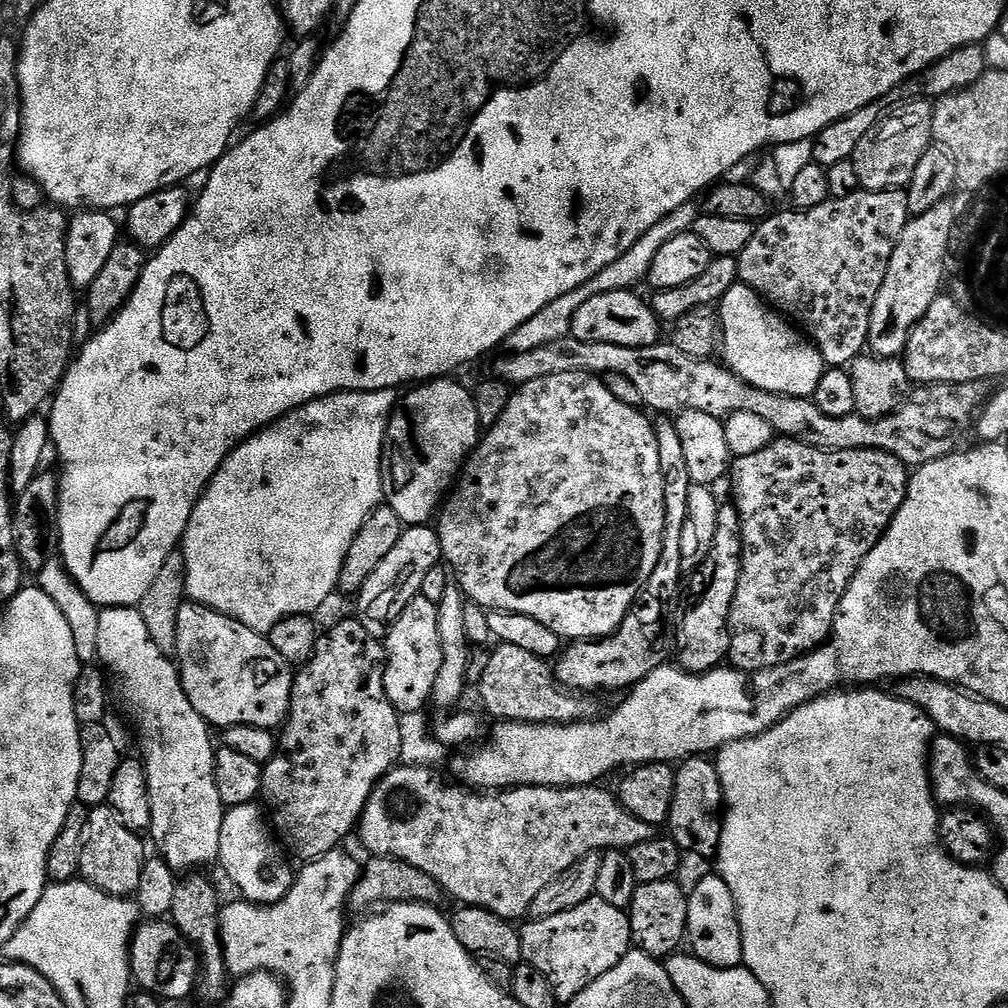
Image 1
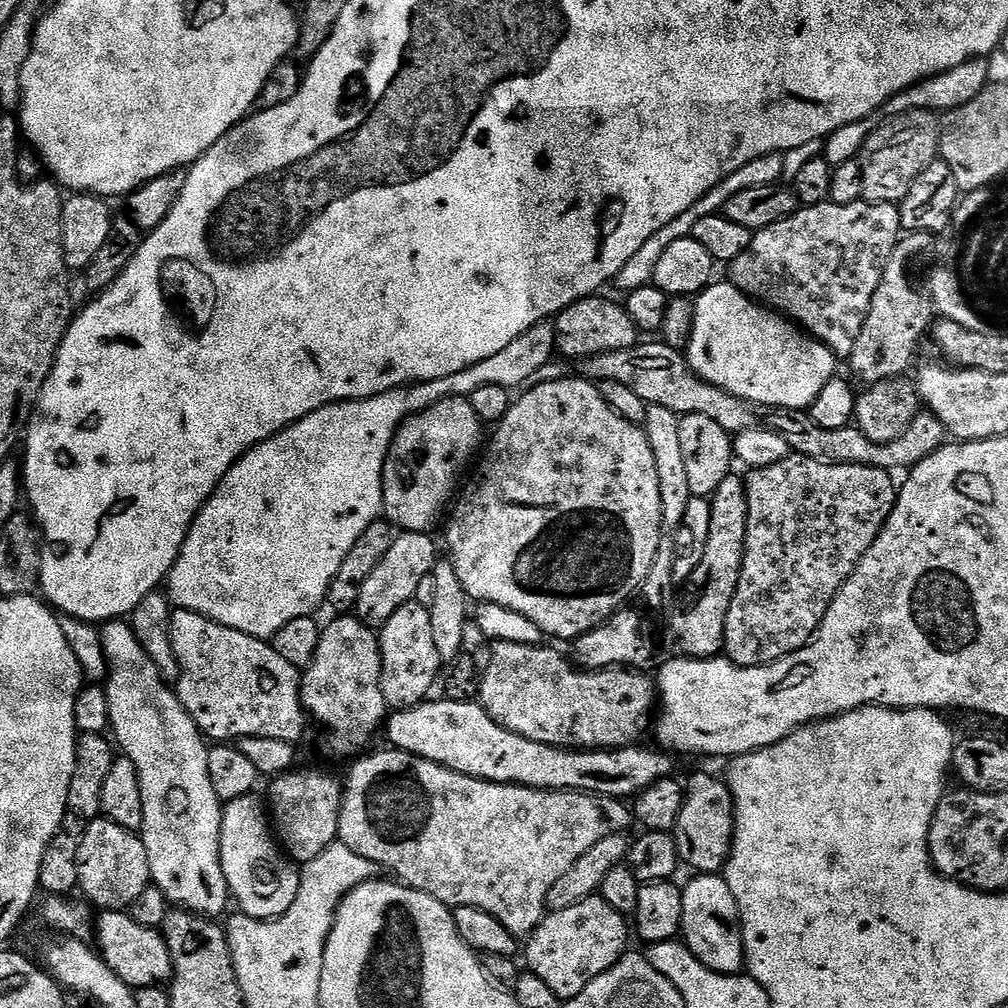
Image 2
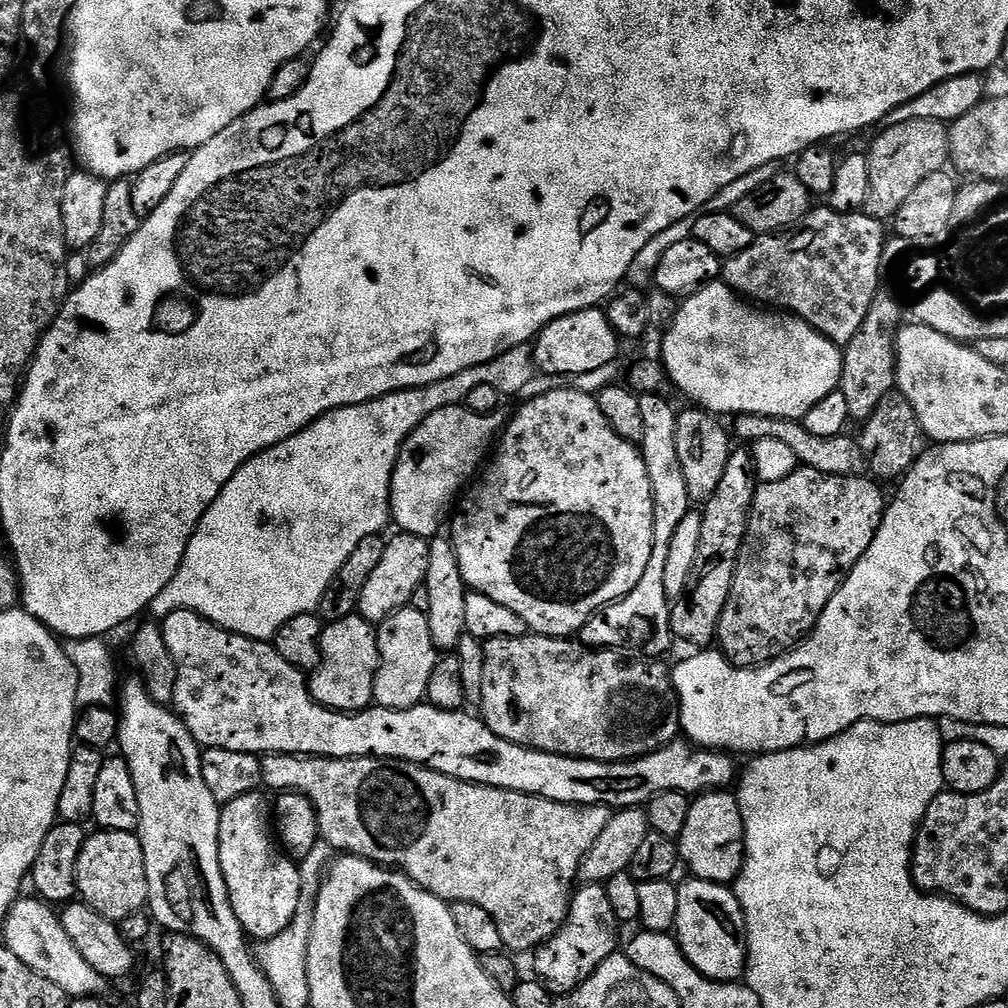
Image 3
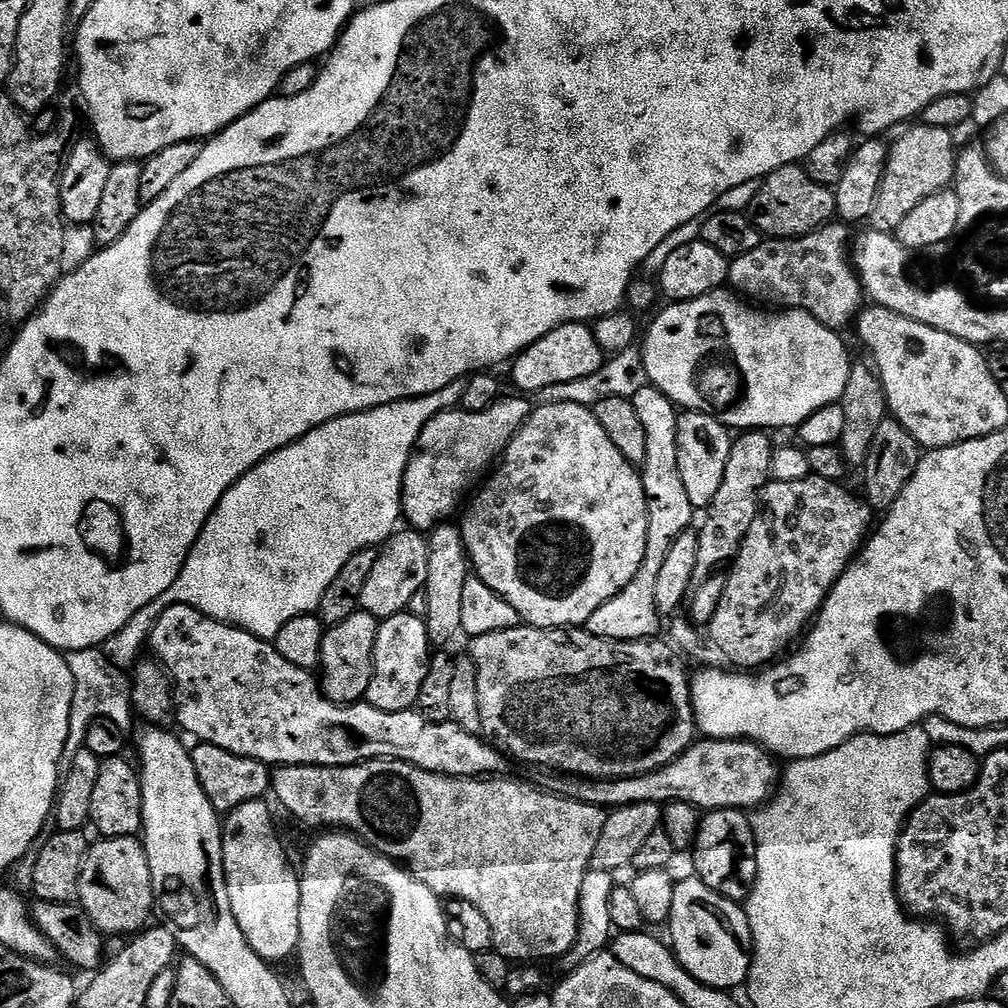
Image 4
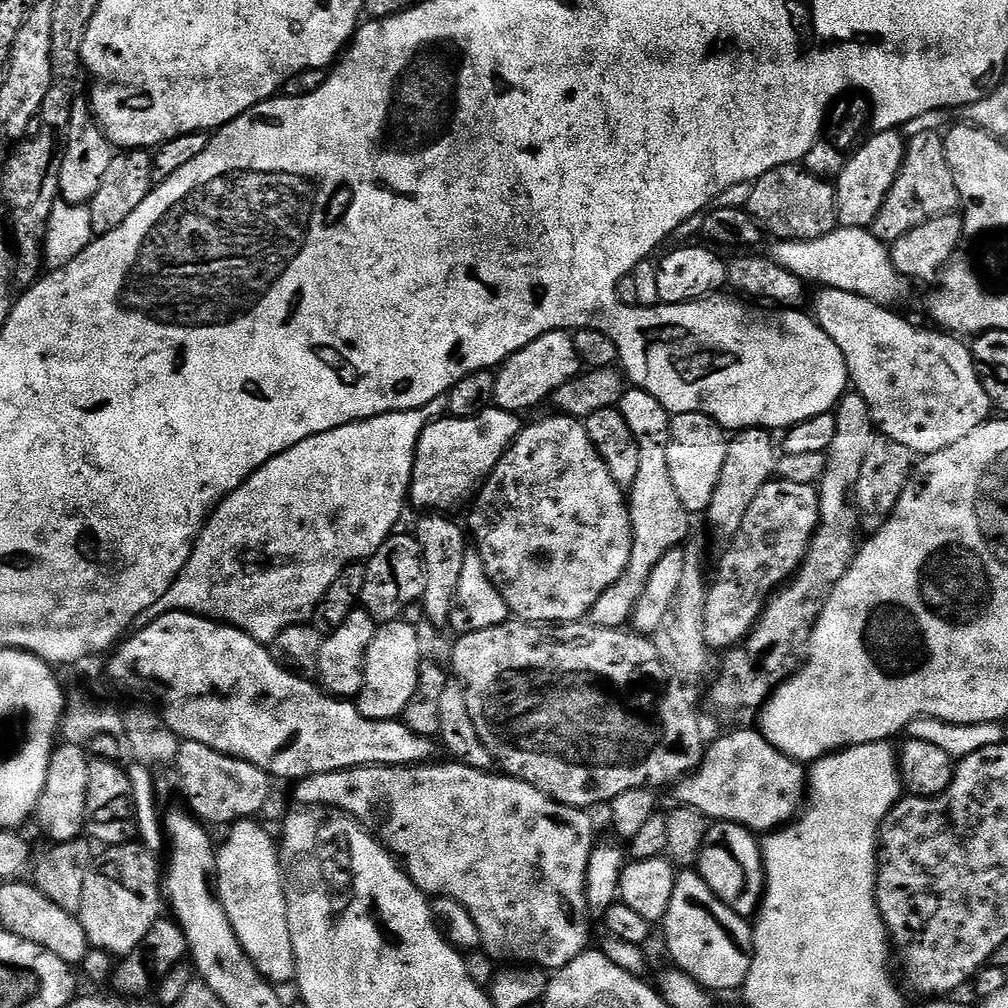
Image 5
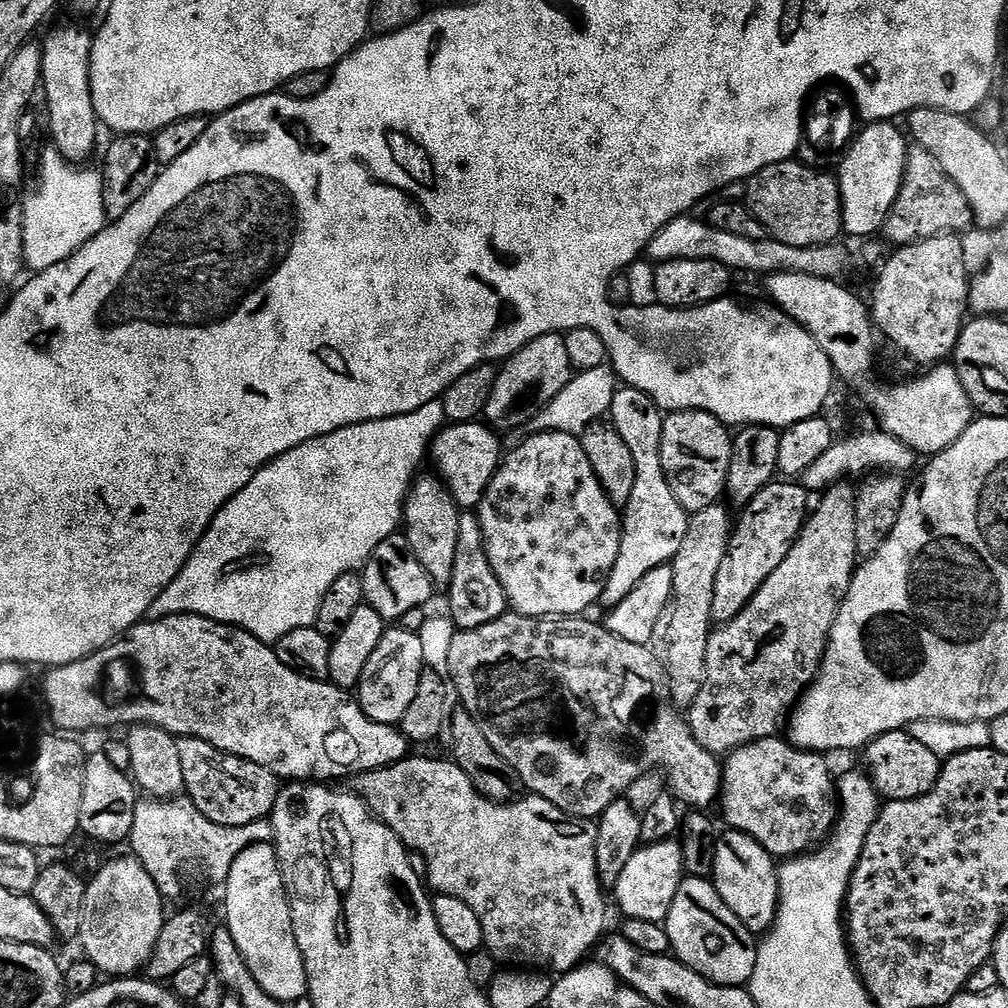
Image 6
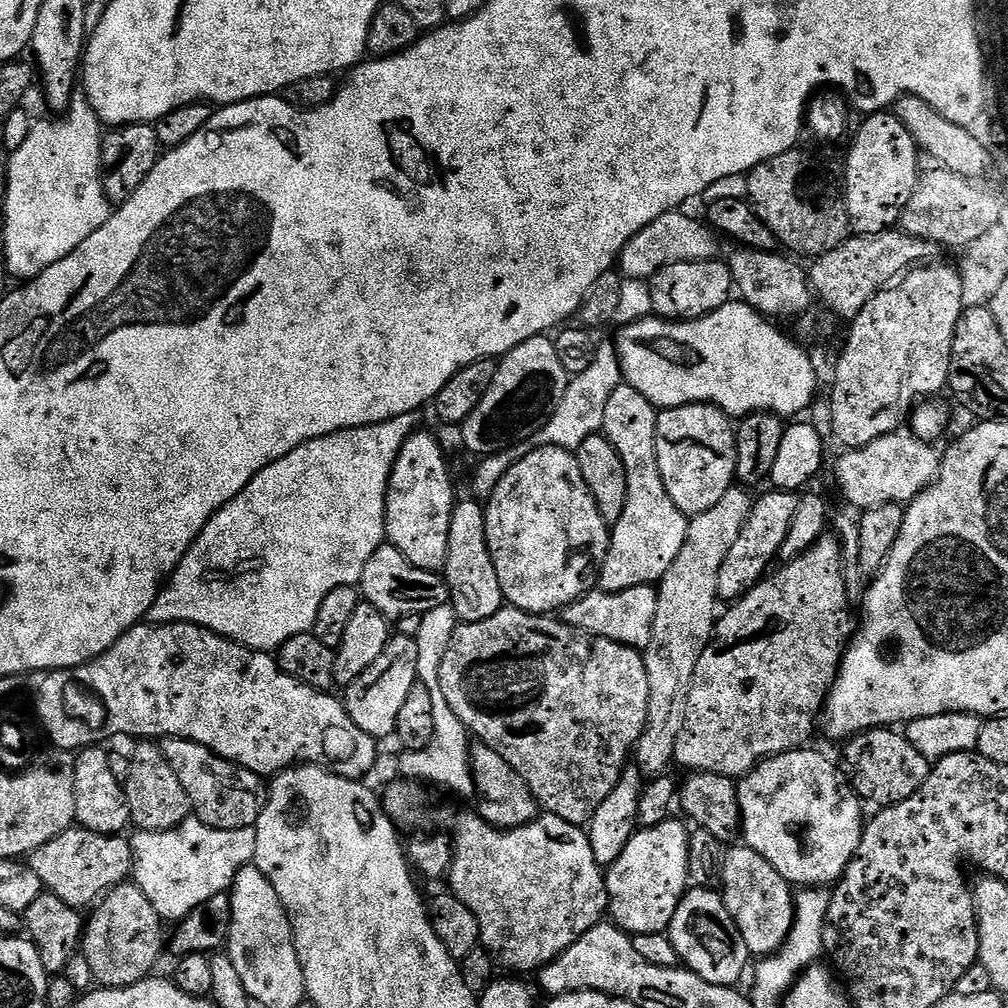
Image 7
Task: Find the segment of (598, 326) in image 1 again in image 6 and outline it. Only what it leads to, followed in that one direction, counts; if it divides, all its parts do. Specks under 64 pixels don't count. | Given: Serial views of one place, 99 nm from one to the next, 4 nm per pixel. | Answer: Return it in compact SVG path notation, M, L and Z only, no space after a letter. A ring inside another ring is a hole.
M546 334L542 338L534 338L534 342L522 346L522 350L518 350L499 365L494 394L490 394L483 419L493 429L504 434L523 429L528 420L534 418L552 399L562 393L573 375L563 335Z

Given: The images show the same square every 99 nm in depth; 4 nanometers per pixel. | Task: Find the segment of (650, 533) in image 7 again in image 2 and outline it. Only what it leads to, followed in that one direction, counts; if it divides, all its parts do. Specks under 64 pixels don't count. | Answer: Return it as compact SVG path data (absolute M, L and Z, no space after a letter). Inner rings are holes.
M649 404L642 425L646 438L650 442L650 450L654 450L654 466L658 466L658 490L662 490L662 530L658 542L658 554L654 558L654 566L650 570L650 574L644 579L642 589L642 597L644 596L645 602L648 603L648 608L652 611L657 625L651 624L642 613L635 612L632 606L613 612L603 624L592 628L583 636L576 637L571 645L571 648L573 647L571 655L574 657L575 663L585 670L617 666L652 670L665 659L664 636L660 633L660 628L667 629L670 624L666 609L673 599L672 571L674 562L672 559L676 545L676 532L682 526L682 518L686 515L686 506L693 496L686 479L686 465L682 463L682 445L678 439L679 425L680 417L674 410L666 410L666 406L657 404Z

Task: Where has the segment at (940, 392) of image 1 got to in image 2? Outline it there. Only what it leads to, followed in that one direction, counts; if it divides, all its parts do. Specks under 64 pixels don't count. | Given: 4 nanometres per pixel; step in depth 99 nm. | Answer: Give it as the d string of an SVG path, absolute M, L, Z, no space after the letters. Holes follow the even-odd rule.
M637 342L632 348L607 352L597 356L587 356L579 361L579 375L593 382L622 382L638 398L649 404L666 406L666 410L674 410L677 416L690 414L706 414L706 418L718 422L722 430L730 434L745 432L761 423L757 405L748 400L738 398L734 394L722 391L718 386L706 382L688 365L688 357L683 351L676 351L663 342L644 344ZM790 408L779 413L774 423L775 431L786 438L789 449L793 453L809 456L815 460L825 460L828 464L861 464L885 470L911 470L918 462L922 462L930 454L934 454L946 443L944 424L933 412L921 410L914 422L901 436L885 444L874 442L862 429L849 426L842 430L822 430L818 422L814 422L807 411Z

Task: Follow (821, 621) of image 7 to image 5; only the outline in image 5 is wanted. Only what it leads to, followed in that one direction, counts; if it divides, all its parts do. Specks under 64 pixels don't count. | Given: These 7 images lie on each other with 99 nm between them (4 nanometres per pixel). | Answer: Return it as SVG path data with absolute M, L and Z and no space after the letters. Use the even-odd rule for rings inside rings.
M855 390L841 398L834 415L834 442L830 442L826 453L828 461L818 482L820 525L816 527L806 558L796 575L765 604L759 622L744 643L723 653L724 665L712 688L712 700L720 708L755 713L763 708L780 685L800 671L808 654L814 626L834 586L842 582L842 574L846 574L858 551L856 535L862 532L858 510L858 478L862 475L862 461L870 451L870 446L874 446L878 429L866 398L862 398Z

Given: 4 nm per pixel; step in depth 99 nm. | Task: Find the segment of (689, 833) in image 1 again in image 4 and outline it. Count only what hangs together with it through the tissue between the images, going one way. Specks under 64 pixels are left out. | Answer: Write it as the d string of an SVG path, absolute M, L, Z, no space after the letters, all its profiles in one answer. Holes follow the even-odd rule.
M713 808L700 817L700 829L691 849L695 875L710 890L722 894L728 900L747 901L758 874L756 835L752 833L752 821L739 808Z

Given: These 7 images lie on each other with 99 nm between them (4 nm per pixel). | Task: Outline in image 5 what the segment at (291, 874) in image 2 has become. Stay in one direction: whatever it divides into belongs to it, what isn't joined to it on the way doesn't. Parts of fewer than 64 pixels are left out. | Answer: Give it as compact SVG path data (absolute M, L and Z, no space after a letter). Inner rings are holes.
M252 818L236 821L227 832L228 837L225 838L224 845L219 845L216 854L216 895L226 910L226 918L230 918L230 926L234 926L234 934L238 934L242 950L246 950L254 967L273 985L291 985L296 979L296 955L290 932L288 893L278 844L266 834L263 823Z

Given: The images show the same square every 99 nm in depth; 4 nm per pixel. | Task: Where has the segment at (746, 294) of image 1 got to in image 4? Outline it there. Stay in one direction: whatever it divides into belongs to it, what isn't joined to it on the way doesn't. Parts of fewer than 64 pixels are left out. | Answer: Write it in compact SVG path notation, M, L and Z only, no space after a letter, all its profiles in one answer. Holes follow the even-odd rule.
M728 290L711 292L702 298L694 298L693 300L672 302L667 307L668 328L652 328L645 336L643 333L642 351L647 383L651 387L657 388L662 394L666 394L666 398L670 398L677 409L689 412L705 412L714 417L715 420L721 420L725 426L732 430L773 430L772 428L789 428L789 430L792 430L806 418L810 418L810 414L814 414L814 410L822 410L822 406L839 402L842 398L842 390L846 390L846 378L850 374L853 361L848 360L848 348L844 345L843 340L845 337L841 333L835 332L833 328L822 326L822 322L818 322L818 318L814 318L802 310L797 308L761 310Z

